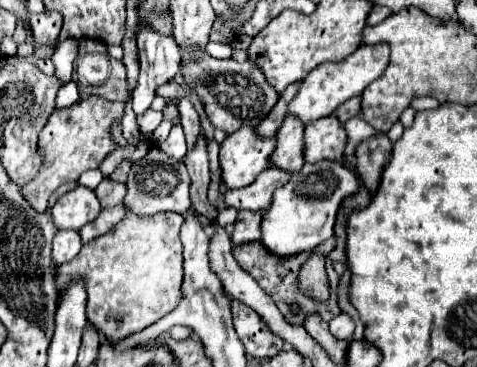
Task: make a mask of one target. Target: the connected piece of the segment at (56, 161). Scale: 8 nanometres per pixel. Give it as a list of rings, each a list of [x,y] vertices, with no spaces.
[[[83,98],[75,106],[67,110],[55,110],[43,130],[39,132],[39,154],[43,156],[43,164],[33,178],[33,182],[21,186],[23,198],[31,204],[35,212],[47,210],[47,200],[53,194],[55,188],[59,188],[65,182],[77,180],[85,170],[99,168],[101,160],[115,150],[113,140],[109,138],[109,126],[113,120],[121,120],[123,116],[123,104],[121,102],[109,102],[105,98]]]

